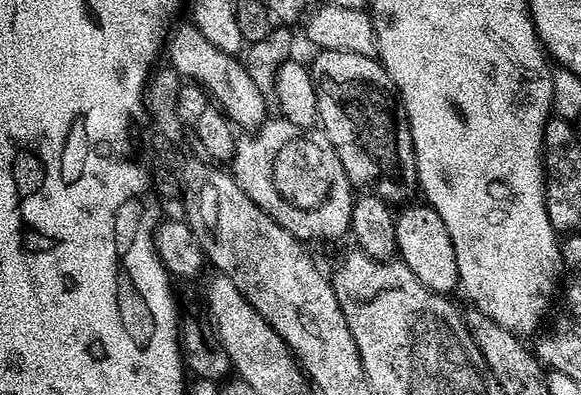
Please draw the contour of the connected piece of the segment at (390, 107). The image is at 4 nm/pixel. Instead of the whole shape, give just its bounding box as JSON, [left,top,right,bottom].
[309,50,419,205]

